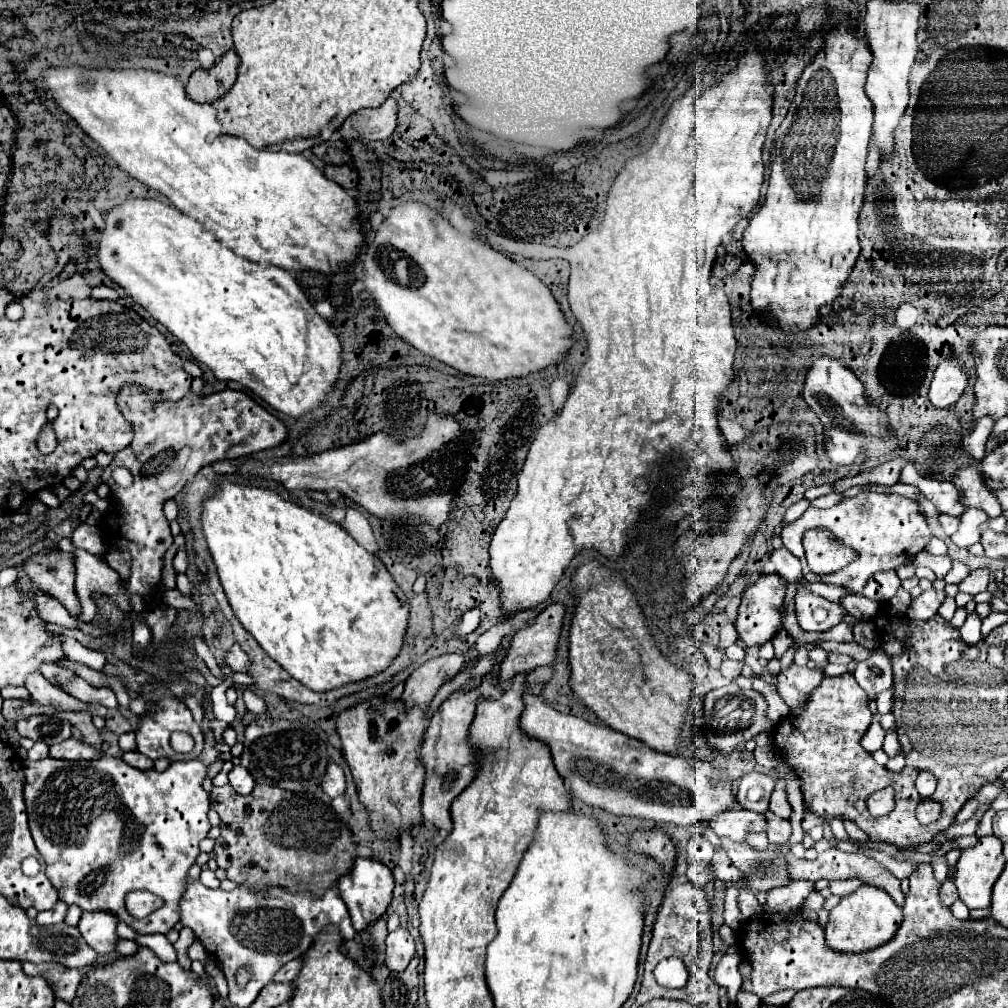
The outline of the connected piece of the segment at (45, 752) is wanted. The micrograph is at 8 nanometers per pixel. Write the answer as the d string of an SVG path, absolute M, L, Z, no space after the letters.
M35 743L29 751L27 751L27 759L37 761L37 759L45 759L49 757L49 747L45 743Z

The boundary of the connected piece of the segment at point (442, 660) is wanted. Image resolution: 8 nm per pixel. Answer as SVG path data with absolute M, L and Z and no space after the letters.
M445 653L425 661L407 677L403 699L407 701L409 707L411 705L427 707L429 701L435 697L437 689L441 687L443 679L459 673L463 665L465 665L465 657L459 653Z

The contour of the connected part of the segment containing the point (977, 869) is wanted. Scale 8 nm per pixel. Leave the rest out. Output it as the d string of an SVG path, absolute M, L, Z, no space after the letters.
M995 835L981 837L975 845L963 849L955 875L959 899L969 909L987 909L991 905L993 883L1003 867L1003 843Z

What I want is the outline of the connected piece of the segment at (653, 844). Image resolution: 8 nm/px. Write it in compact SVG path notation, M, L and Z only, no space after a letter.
M637 831L631 839L631 849L635 853L645 853L661 861L669 871L675 861L675 847L667 833L663 831Z

